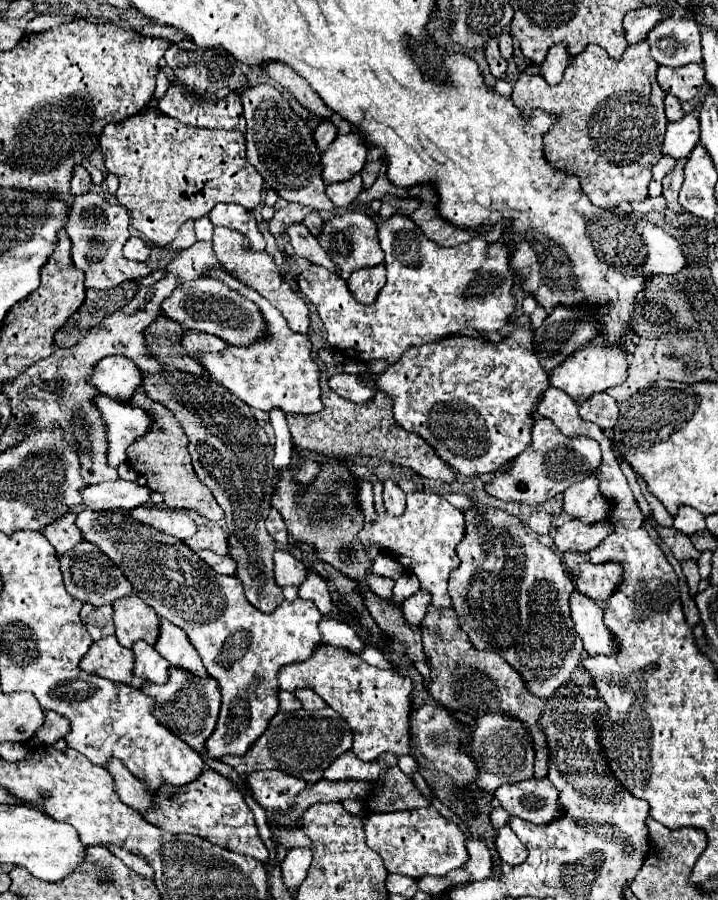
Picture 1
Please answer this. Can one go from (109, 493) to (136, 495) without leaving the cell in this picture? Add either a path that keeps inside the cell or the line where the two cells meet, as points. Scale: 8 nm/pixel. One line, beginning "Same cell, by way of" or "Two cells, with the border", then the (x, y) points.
Same cell, by way of (116, 491)

